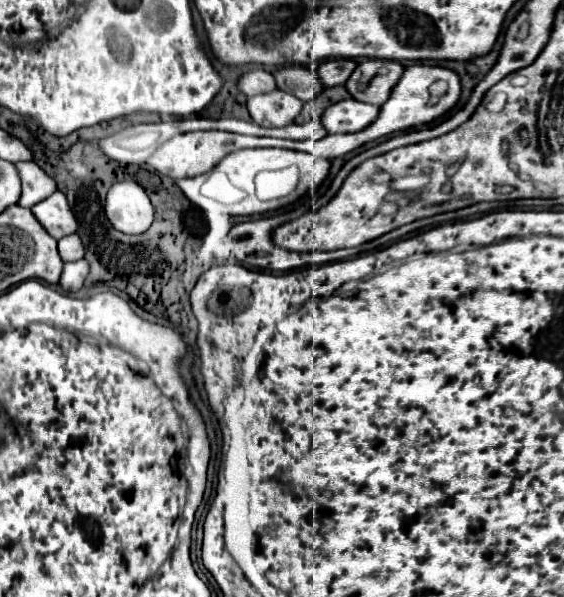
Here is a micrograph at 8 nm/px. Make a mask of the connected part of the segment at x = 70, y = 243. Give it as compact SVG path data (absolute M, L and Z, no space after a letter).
M71 234L71 236L65 236L59 240L59 254L63 258L63 262L75 262L75 260L81 260L83 254L85 254L85 248L79 240L77 234Z

